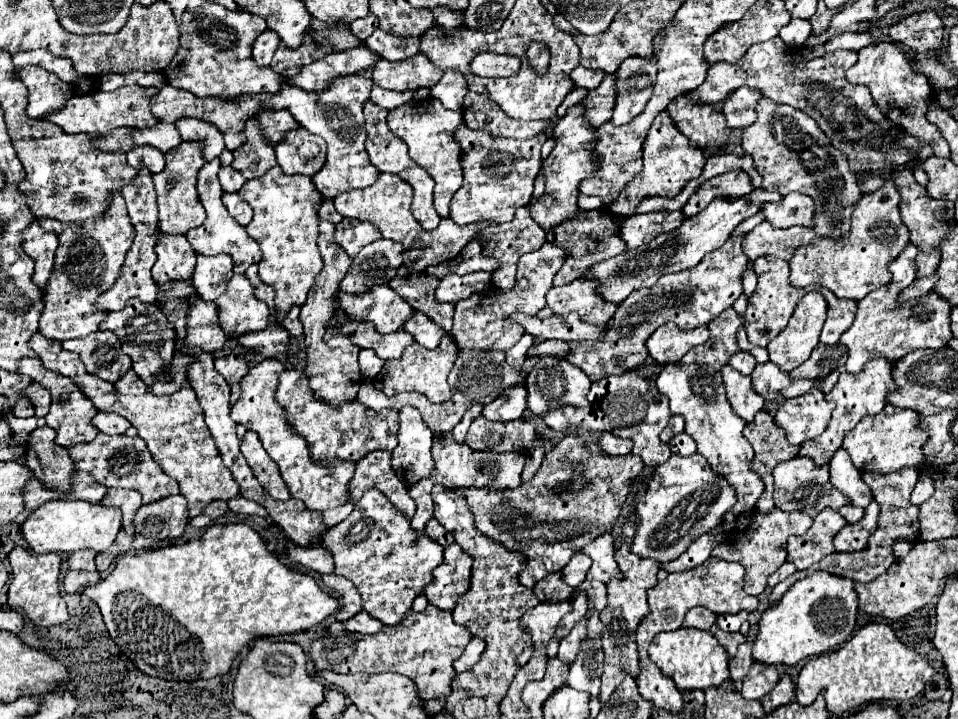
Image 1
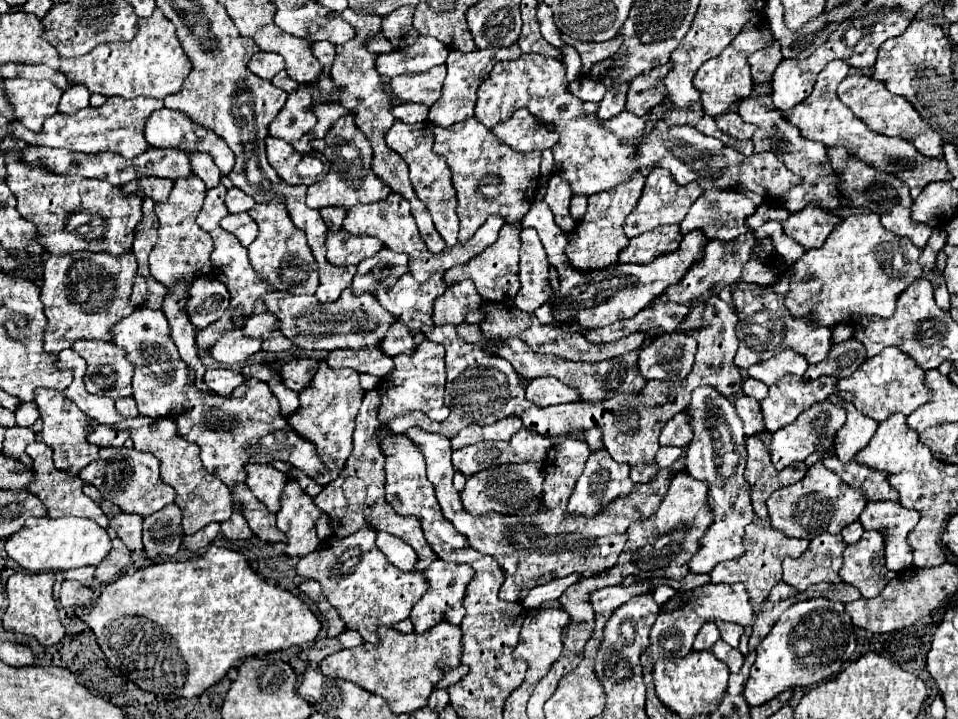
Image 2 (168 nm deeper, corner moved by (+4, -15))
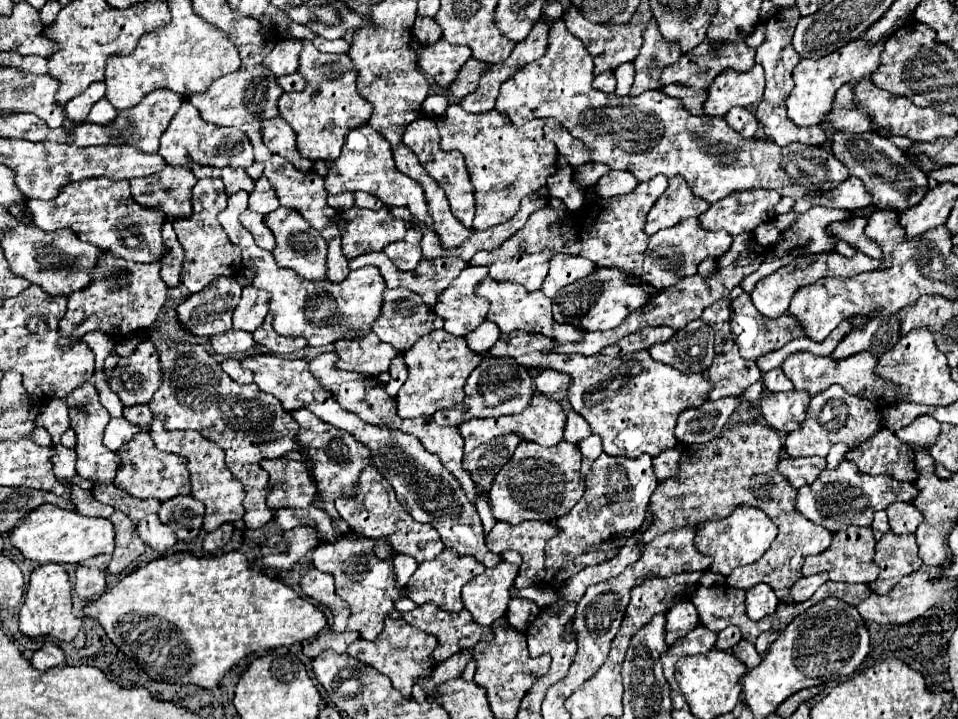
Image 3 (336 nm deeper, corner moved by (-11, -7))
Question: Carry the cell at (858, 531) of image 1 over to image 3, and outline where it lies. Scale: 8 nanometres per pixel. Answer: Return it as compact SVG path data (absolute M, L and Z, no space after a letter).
M886 533L876 543L874 563L880 567L880 575L872 581L870 589L878 595L892 591L892 587L906 575L918 571L922 567L922 559L918 557L918 545L914 533L894 535Z

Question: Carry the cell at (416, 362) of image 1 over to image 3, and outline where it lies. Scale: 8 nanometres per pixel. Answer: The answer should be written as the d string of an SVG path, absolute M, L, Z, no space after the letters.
M444 329L432 331L418 339L418 343L404 353L408 365L408 379L398 391L398 415L402 419L410 417L430 417L440 409L456 407L464 399L464 383L472 369L480 363L480 355L474 353L464 337L446 333Z

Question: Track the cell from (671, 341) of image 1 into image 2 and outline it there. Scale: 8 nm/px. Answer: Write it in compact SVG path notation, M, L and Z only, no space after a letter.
M679 331L659 335L649 347L639 351L639 371L649 379L681 381L693 369L697 341Z

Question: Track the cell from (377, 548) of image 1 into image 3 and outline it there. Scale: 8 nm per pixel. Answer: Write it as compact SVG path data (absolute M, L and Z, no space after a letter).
M344 535L336 543L326 543L318 547L312 555L314 567L324 573L330 573L336 579L336 593L350 605L352 615L348 621L348 629L358 631L360 637L364 639L376 639L384 627L384 617L392 613L394 603L398 599L408 597L406 587L396 587L396 575L392 567L394 557L376 559L374 543L376 539L368 539L368 537L348 539Z

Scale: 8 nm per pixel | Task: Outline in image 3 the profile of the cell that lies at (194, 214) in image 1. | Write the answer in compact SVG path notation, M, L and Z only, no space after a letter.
M200 179L192 189L192 215L188 219L174 221L174 231L184 249L184 263L180 279L190 293L198 293L206 285L210 285L220 275L238 275L240 265L240 247L228 241L224 229L220 227L216 215L226 207L226 191L222 179Z

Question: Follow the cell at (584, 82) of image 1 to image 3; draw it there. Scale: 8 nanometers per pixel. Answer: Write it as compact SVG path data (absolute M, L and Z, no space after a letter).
M604 73L604 75L596 75L592 81L592 87L602 91L602 93L614 93L616 89L616 79L614 73Z

